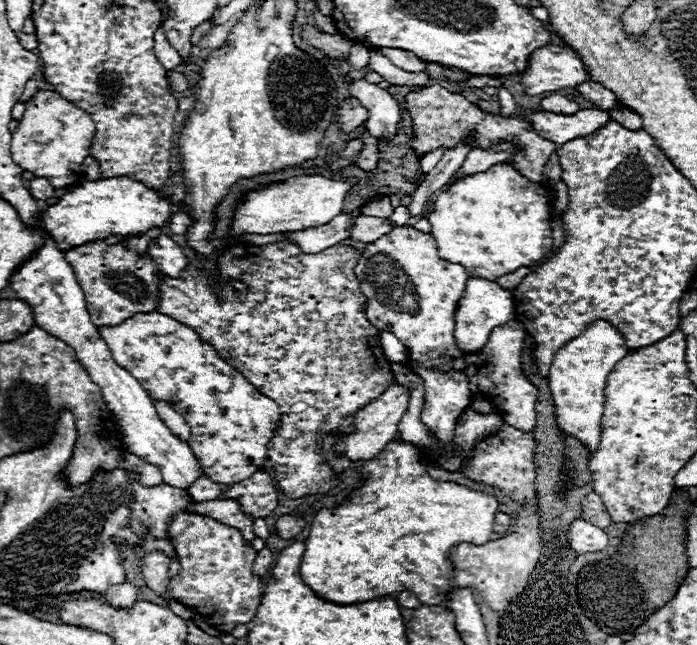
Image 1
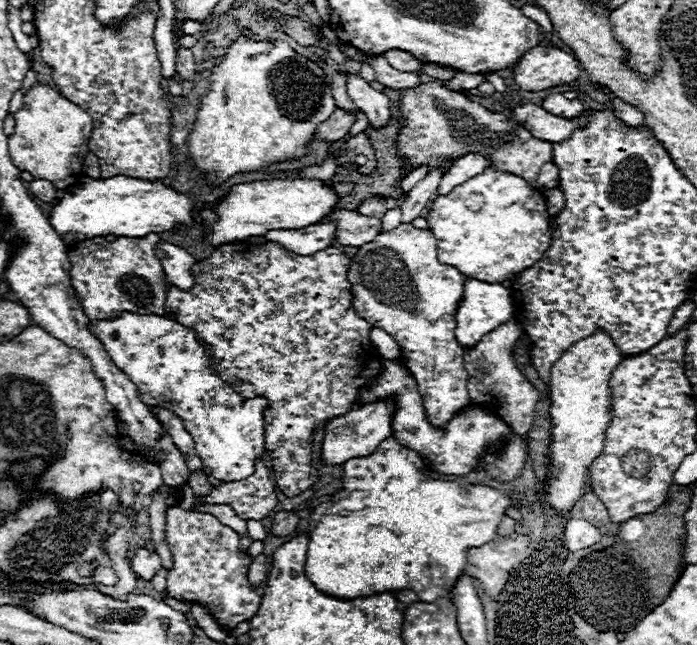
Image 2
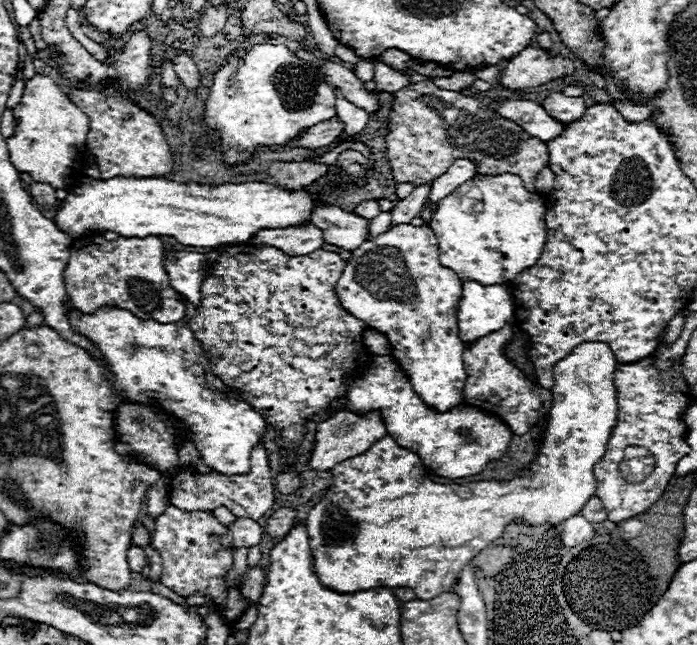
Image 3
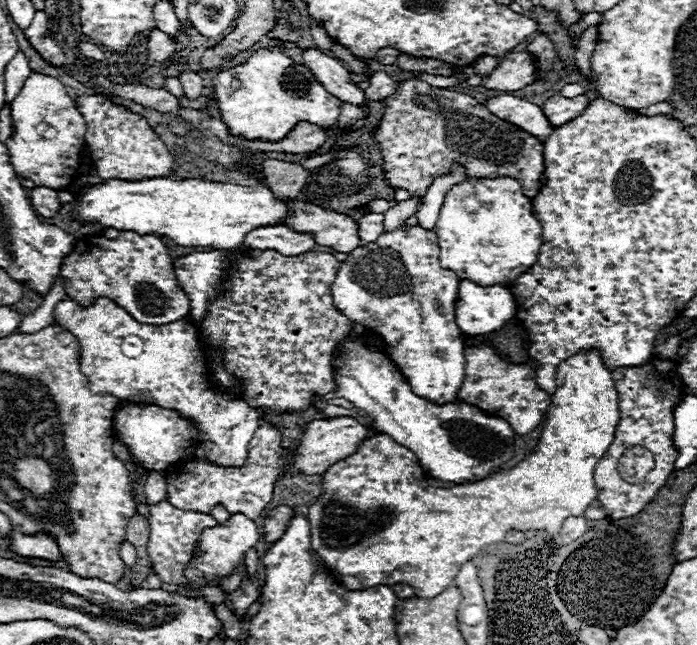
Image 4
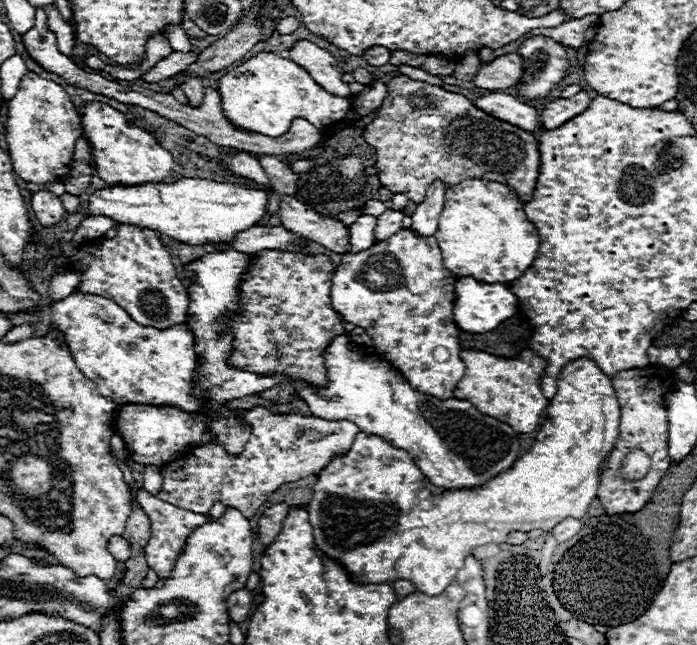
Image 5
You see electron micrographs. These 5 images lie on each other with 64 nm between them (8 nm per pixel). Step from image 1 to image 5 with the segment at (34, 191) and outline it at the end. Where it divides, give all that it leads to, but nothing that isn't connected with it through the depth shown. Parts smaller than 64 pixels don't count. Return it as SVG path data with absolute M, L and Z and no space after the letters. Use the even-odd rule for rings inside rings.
M48 190L32 192L30 208L42 226L52 226L52 224L60 222L62 214L64 214L64 206L62 206L60 198Z

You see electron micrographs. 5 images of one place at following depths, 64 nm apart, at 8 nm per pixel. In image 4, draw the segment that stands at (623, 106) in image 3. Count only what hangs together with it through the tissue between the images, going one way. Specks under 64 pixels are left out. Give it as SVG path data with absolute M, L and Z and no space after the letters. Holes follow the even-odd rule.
M660 102L660 104L648 106L648 108L630 110L630 112L634 112L634 114L646 114L646 116L652 116L652 114L670 114L672 112L672 106L668 106L668 102Z

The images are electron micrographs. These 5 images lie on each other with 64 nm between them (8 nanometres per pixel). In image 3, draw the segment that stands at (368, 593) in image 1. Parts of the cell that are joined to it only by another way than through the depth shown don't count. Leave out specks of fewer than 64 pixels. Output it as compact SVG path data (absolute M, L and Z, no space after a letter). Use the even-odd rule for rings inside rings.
M582 342L578 344L566 358L562 358L560 362L554 364L552 368L552 374L554 374L554 386L552 386L552 406L548 410L548 428L546 428L546 434L544 434L544 442L538 450L538 456L536 460L528 466L528 470L514 478L512 482L496 482L496 480L486 480L486 482L468 482L468 486L460 486L460 484L438 484L438 482L432 482L426 478L426 470L424 470L424 464L420 460L420 456L416 456L414 452L402 448L400 444L396 444L396 440L392 436L386 436L382 440L378 440L366 454L360 454L360 456L354 456L354 458L348 458L340 464L336 464L332 468L332 474L334 474L334 486L330 488L330 492L326 494L326 498L322 502L318 502L308 518L306 518L306 528L308 528L308 538L310 538L310 548L312 548L312 570L314 574L318 576L320 584L324 584L326 588L330 590L336 590L340 594L354 594L354 592L360 592L360 590L368 590L368 588L412 588L416 592L416 596L420 600L432 600L436 596L440 596L442 592L448 592L454 584L456 584L456 578L458 574L462 572L462 568L472 560L472 556L476 556L476 552L480 552L482 548L486 548L488 544L492 544L496 538L502 536L504 532L504 526L516 518L524 520L526 524L554 524L554 526L560 526L566 518L578 514L582 510L582 506L586 504L586 500L590 496L596 494L596 484L594 484L594 474L592 474L592 468L594 464L604 456L604 450L606 450L606 444L608 444L608 438L610 438L610 432L616 424L616 412L618 412L618 406L616 406L616 388L614 388L614 382L612 382L612 374L616 370L616 356L612 354L610 346L606 342ZM338 492L344 492L348 498L346 500L340 500L340 502L334 502L330 500L334 494Z

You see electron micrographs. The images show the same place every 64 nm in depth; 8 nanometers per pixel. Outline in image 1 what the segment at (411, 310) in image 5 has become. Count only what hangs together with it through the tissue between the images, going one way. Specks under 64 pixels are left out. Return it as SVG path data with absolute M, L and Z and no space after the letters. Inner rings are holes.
M398 226L388 236L366 246L356 276L364 278L362 288L368 298L368 320L376 328L396 334L410 352L410 368L422 376L426 384L426 402L422 422L428 432L440 442L454 440L456 422L472 402L468 378L464 374L466 356L454 342L454 312L464 294L468 280L462 264L452 264L438 256L432 234L422 234L410 226Z

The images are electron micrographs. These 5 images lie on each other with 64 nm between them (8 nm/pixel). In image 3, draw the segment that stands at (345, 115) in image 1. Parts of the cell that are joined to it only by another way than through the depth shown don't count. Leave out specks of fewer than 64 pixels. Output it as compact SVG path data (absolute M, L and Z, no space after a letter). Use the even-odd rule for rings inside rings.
M334 116L332 120L326 120L326 122L320 122L316 126L308 128L290 146L292 148L298 148L298 146L300 148L322 148L322 146L336 142L342 132L344 132L344 124L338 116Z

